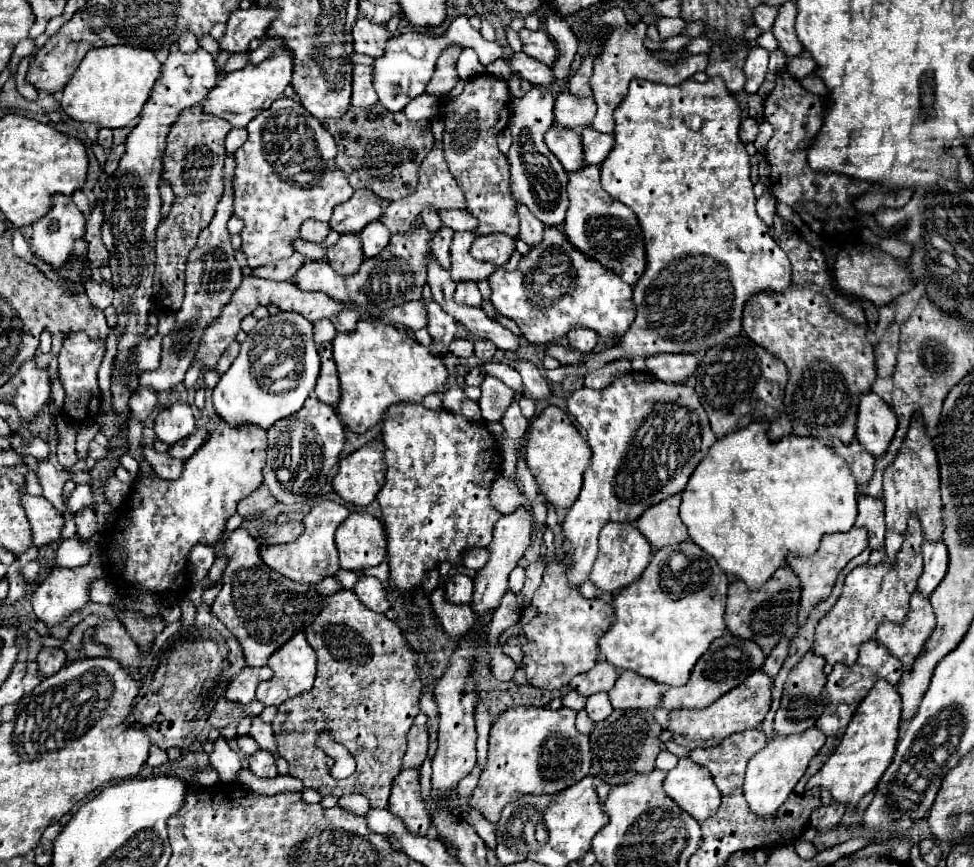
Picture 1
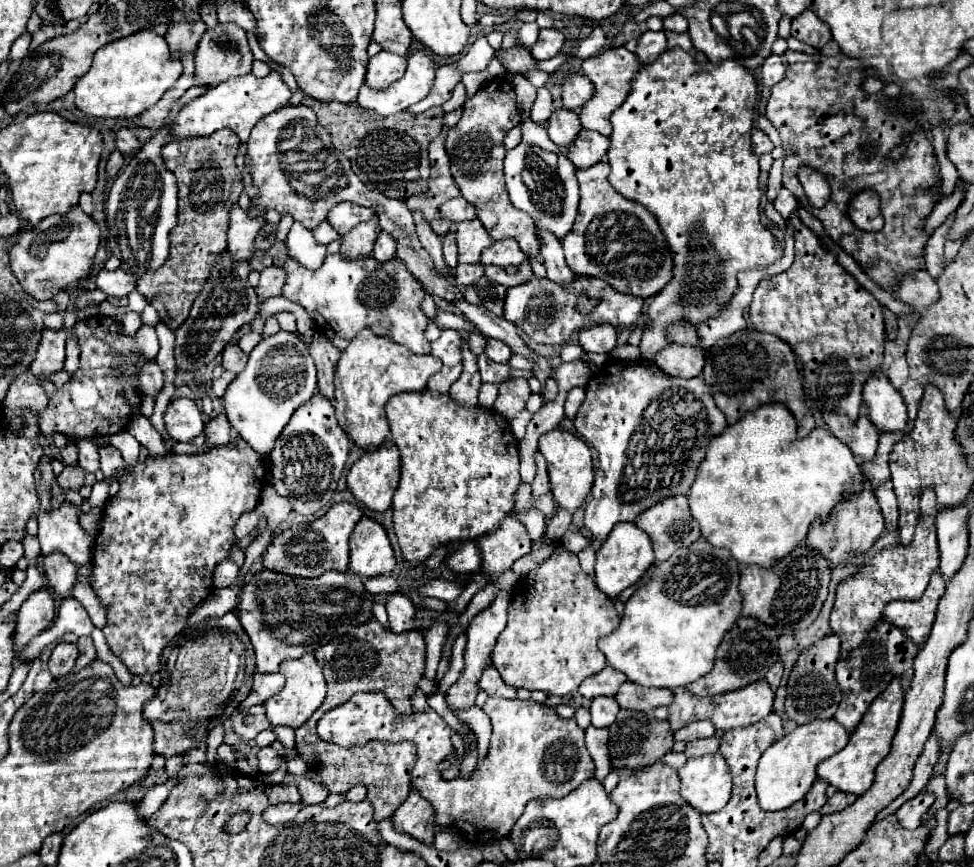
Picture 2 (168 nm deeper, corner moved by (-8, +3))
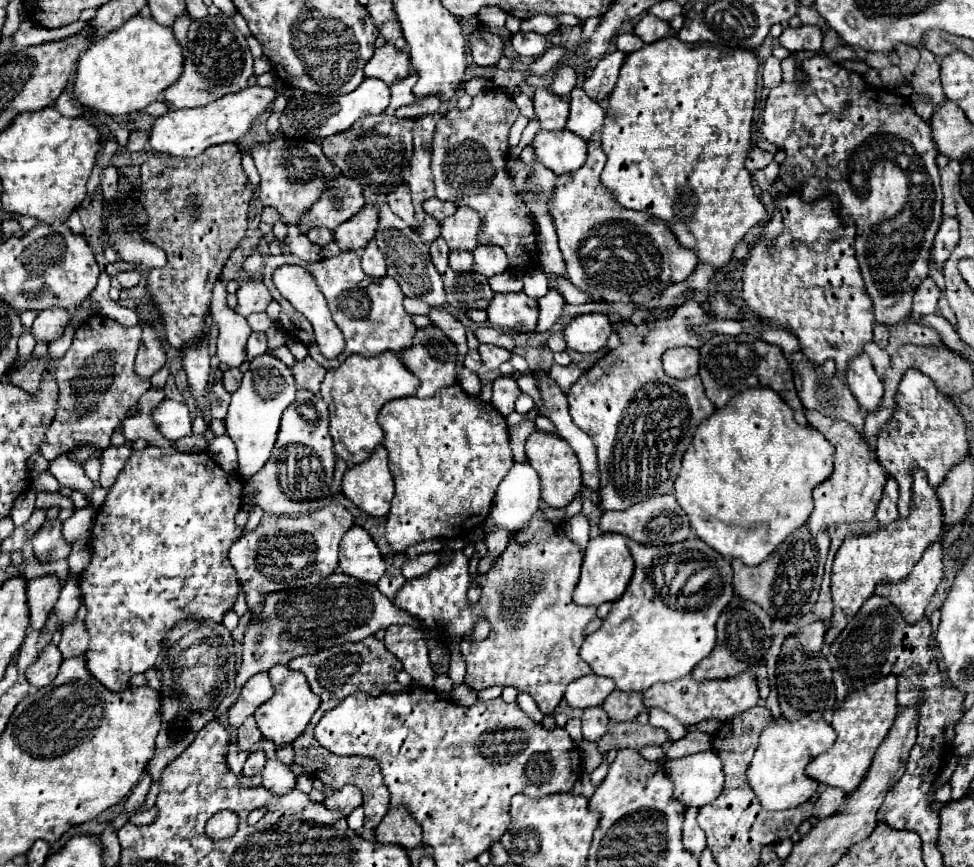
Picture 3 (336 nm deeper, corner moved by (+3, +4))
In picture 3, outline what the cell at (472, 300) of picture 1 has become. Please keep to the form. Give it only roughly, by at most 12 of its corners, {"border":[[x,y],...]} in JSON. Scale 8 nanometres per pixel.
{"border":[[450,252],[450,268],[472,270],[472,252]]}

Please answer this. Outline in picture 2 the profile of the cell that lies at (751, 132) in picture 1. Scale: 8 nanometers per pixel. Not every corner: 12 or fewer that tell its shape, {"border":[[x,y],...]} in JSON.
{"border":[[753,129],[751,141],[757,155],[771,153],[773,143],[761,131]]}

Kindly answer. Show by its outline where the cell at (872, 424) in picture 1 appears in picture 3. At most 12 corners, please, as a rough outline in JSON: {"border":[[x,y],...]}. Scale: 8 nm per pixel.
{"border":[[866,352],[852,358],[846,380],[864,410],[878,408],[884,386]]}

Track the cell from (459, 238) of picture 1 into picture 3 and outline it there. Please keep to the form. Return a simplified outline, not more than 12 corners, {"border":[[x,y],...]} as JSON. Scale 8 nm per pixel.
{"border":[[458,206],[442,220],[442,238],[452,250],[478,246],[480,216]]}

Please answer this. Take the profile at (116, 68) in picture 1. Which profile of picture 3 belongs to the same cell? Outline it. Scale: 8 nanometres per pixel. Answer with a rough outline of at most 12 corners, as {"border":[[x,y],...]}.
{"border":[[136,14],[80,56],[74,96],[126,116],[180,78],[172,28]]}

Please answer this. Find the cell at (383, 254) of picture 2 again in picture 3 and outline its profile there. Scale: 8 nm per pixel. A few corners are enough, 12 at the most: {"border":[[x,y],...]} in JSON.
{"border":[[376,242],[362,250],[362,270],[370,278],[386,276]]}

